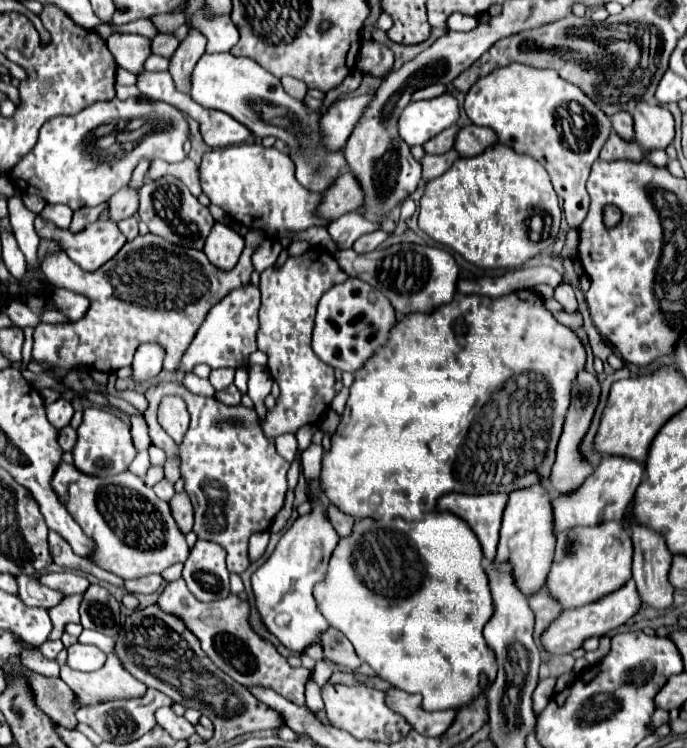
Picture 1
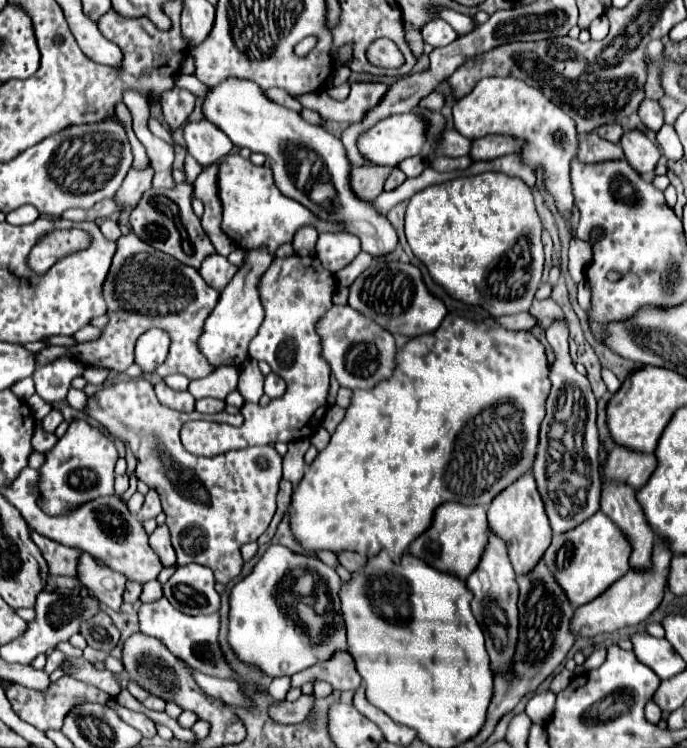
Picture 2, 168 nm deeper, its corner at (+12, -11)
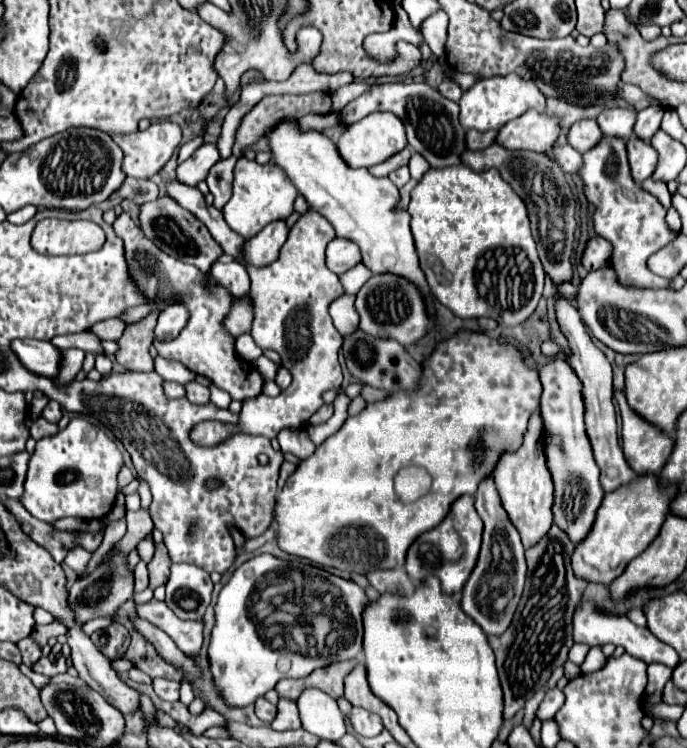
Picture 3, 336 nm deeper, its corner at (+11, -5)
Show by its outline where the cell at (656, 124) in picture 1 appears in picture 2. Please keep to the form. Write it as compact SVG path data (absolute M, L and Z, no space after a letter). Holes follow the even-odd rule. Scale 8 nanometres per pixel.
M632 129L622 135L622 149L626 153L626 161L640 175L650 175L660 159L660 149L640 129Z

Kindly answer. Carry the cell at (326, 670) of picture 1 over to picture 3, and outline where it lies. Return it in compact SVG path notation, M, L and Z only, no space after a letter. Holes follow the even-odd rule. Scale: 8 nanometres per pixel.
M279 699L277 705L277 717L271 723L273 731L291 731L291 729L299 729L301 721L299 721L299 711L297 705L293 701L287 699Z

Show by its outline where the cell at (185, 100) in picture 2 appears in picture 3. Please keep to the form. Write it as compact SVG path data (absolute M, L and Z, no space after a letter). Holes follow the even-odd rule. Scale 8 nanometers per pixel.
M169 119L151 123L149 129L137 133L109 133L113 141L123 149L123 171L127 177L149 179L153 177L173 155L181 143L181 127Z

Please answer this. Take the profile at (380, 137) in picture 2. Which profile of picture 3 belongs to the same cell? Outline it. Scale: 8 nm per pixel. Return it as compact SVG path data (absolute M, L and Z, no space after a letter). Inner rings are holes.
M371 113L365 119L353 123L337 141L337 149L341 153L341 159L345 159L345 163L353 169L357 167L373 167L381 161L385 161L387 157L391 157L393 153L401 151L407 145L407 137L405 137L405 129L403 123L397 115L393 113Z

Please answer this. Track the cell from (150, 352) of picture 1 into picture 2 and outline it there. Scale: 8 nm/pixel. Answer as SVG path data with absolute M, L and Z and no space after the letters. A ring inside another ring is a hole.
M160 329L146 331L134 349L134 363L142 369L142 373L154 373L160 363L164 363L168 355L170 339Z

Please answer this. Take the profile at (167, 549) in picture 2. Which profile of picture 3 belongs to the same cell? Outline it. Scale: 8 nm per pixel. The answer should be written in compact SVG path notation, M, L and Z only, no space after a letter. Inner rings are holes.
M163 543L157 545L155 549L155 557L153 561L147 565L149 567L149 577L151 577L151 589L157 589L159 585L165 585L167 579L169 579L169 555L167 555L167 549Z

